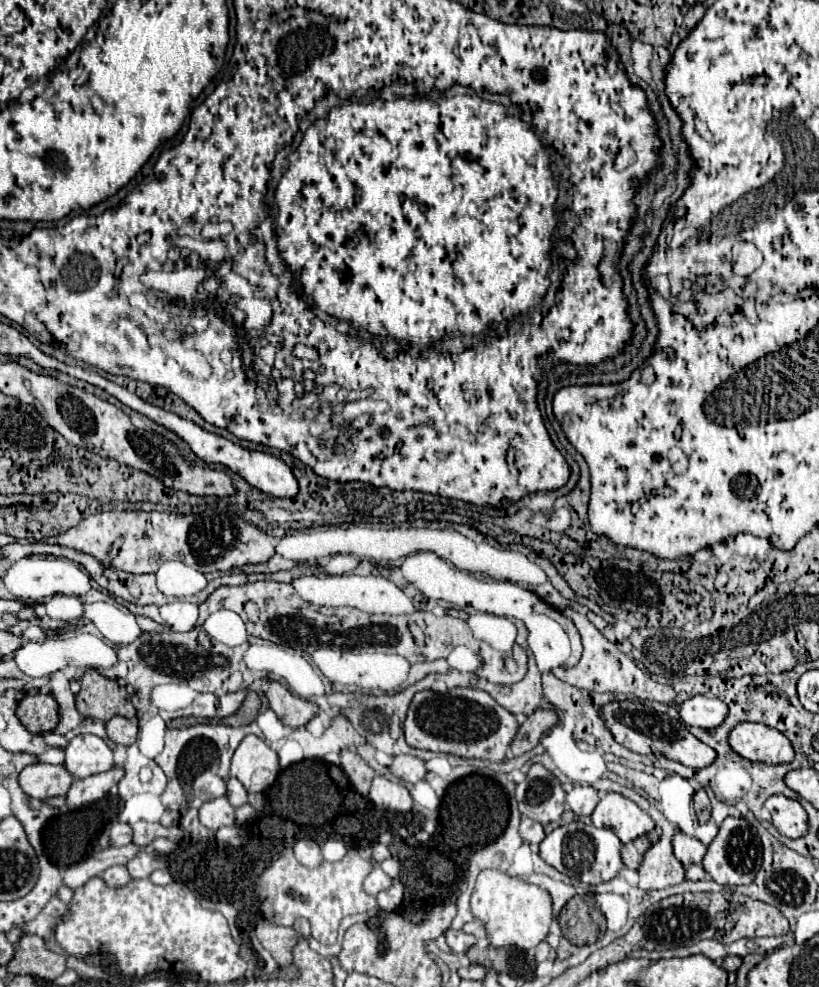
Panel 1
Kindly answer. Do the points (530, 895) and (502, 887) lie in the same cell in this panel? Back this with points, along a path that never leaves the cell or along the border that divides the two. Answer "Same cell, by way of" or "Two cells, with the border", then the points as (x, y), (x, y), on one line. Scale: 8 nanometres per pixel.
Same cell, by way of (516, 892)

